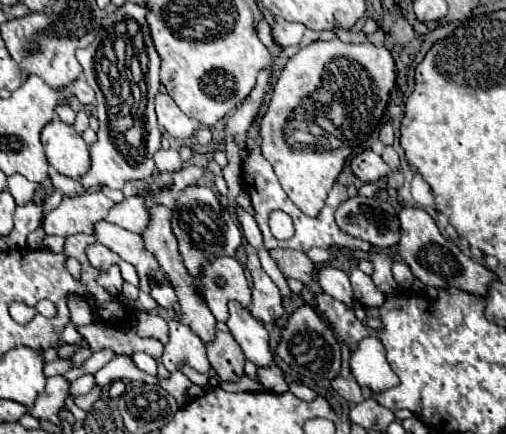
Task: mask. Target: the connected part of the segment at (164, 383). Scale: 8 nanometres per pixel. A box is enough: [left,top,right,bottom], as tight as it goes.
[161,371,193,409]

